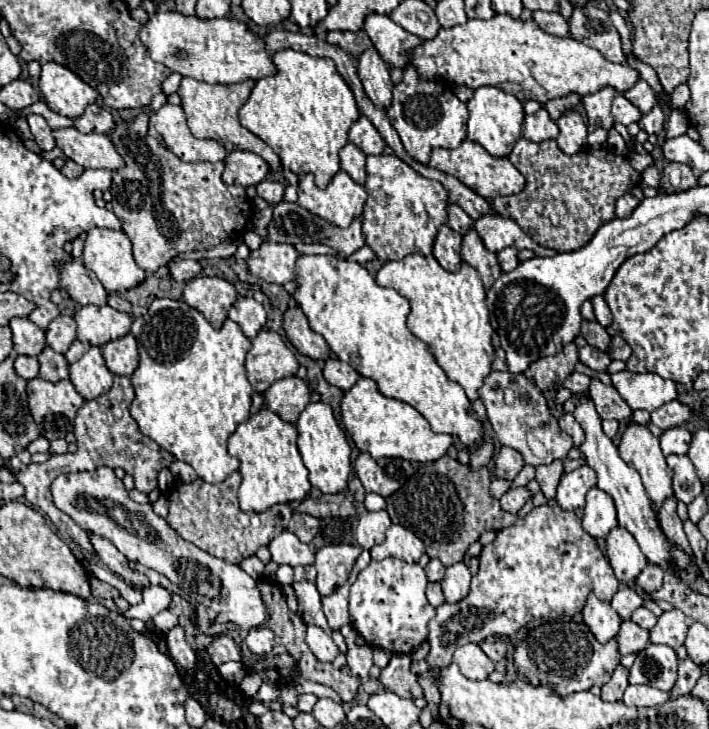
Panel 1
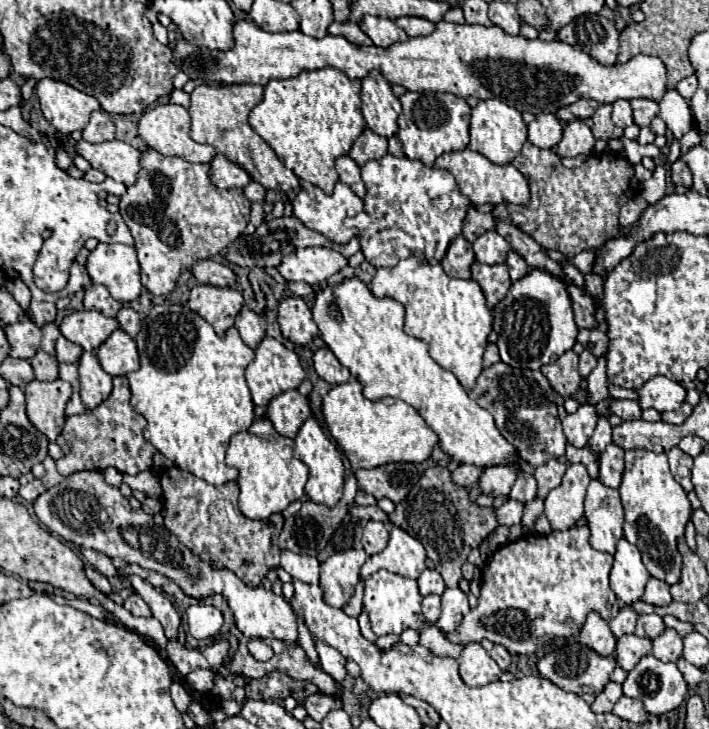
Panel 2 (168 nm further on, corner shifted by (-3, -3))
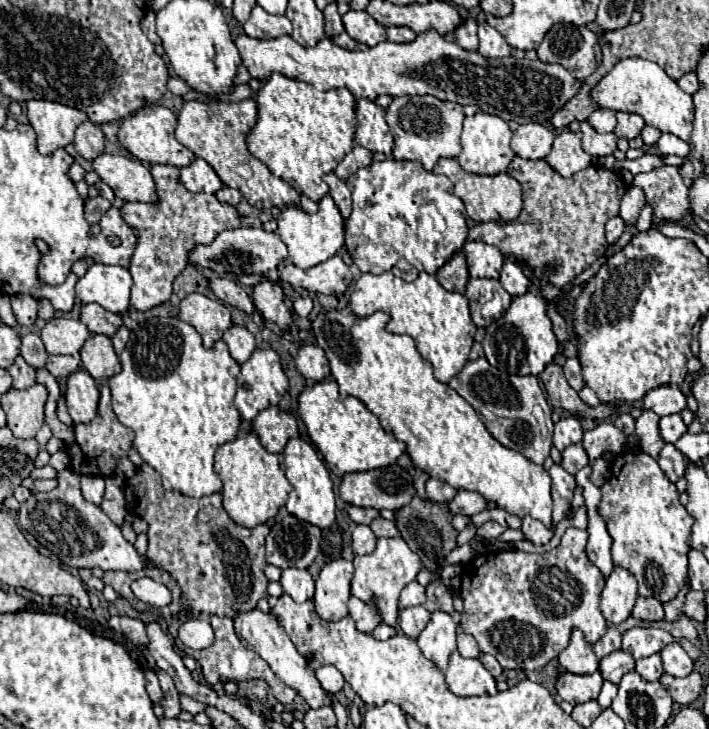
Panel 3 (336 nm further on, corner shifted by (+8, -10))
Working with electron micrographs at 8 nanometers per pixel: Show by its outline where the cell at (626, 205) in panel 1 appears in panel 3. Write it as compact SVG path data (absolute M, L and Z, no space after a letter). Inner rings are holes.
M620 216L612 218L612 220L606 224L606 240L608 240L610 244L616 242L616 240L620 238L620 234L624 232L624 226L626 226L626 222L624 222Z

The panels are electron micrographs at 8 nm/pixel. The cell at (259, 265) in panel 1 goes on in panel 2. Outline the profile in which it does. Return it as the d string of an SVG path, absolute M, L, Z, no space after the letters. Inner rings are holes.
M307 247L297 249L283 257L279 265L279 273L287 281L305 281L309 285L323 283L331 275L339 273L347 265L347 257L343 257L335 249L327 247Z

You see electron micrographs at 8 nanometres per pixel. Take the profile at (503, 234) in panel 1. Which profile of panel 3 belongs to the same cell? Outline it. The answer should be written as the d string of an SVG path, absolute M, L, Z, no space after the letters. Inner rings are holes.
M466 242L462 248L472 278L498 278L504 256L496 246L484 242Z

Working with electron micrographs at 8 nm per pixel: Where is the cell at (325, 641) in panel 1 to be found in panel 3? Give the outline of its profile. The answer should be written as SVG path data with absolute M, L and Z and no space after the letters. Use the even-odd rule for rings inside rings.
M322 666L316 670L316 678L320 682L320 686L332 694L340 692L344 686L344 676L334 668L334 666Z

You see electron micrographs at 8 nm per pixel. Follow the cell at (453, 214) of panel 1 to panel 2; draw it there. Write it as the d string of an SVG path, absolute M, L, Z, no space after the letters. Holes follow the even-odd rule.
M529 141L523 145L523 151L515 157L513 165L525 175L525 179L529 181L531 187L531 201L529 205L511 205L511 203L501 203L495 205L489 213L481 213L475 207L469 209L467 213L467 221L463 225L463 237L473 243L479 235L495 229L495 223L499 219L503 221L511 221L515 227L519 227L523 233L527 233L529 237L533 237L541 247L545 249L557 249L565 255L577 255L585 249L595 249L599 245L603 245L603 241L607 241L607 237L615 237L615 233L621 233L619 227L619 209L635 197L635 191L639 189L639 181L635 179L635 171L633 165L625 159L625 157L617 157L611 155L607 151L601 154L589 157L583 165L575 167L575 169L567 169L561 165L559 155L549 151L549 149L537 149L535 145L531 145Z

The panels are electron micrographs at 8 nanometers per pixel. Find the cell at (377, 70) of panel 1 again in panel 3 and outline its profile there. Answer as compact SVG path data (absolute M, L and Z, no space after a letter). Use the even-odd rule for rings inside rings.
M360 98L356 102L356 134L354 142L368 148L370 152L384 152L392 156L392 134L384 120L386 110L372 100Z

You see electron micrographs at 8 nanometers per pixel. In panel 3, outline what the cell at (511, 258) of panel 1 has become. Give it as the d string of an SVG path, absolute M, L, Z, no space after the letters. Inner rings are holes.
M510 258L504 260L502 272L500 272L500 284L504 286L504 290L510 296L520 296L524 292L528 292L528 278L522 274L522 268L512 262Z

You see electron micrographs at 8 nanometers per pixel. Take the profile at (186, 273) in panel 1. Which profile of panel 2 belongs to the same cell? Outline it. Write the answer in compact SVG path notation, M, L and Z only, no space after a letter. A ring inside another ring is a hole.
M211 259L197 261L193 265L193 275L199 283L215 285L215 287L231 287L237 281L237 275L227 265L215 263Z

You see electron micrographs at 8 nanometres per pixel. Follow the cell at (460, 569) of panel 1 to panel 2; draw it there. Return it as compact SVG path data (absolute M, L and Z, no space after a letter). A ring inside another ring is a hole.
M459 587L445 589L441 597L441 617L435 623L435 627L441 629L443 633L453 633L467 611L469 611L467 595Z

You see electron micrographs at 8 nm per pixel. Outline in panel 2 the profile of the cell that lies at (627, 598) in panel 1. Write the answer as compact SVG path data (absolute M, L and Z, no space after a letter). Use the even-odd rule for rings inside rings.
M623 607L623 609L619 611L619 615L609 621L611 633L613 633L617 639L619 639L621 635L635 633L635 621L637 621L637 613L635 613L631 607Z

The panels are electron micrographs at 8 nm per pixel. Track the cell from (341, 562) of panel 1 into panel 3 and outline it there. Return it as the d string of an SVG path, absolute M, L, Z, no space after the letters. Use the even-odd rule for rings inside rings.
M338 558L326 564L316 578L314 606L316 614L324 620L340 620L348 614L348 598L350 598L350 580L354 568L352 562Z

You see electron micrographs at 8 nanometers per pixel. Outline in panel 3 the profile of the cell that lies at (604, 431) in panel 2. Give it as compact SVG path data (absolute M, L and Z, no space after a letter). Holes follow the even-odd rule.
M578 442L578 444L572 444L568 446L564 452L562 452L562 468L570 474L576 474L578 470L582 470L584 466L588 464L588 454L584 450L584 446Z

